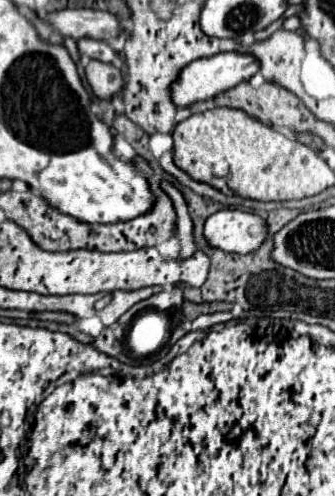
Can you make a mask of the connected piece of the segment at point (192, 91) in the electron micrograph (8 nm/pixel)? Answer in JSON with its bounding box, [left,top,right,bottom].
[171,51,259,107]

